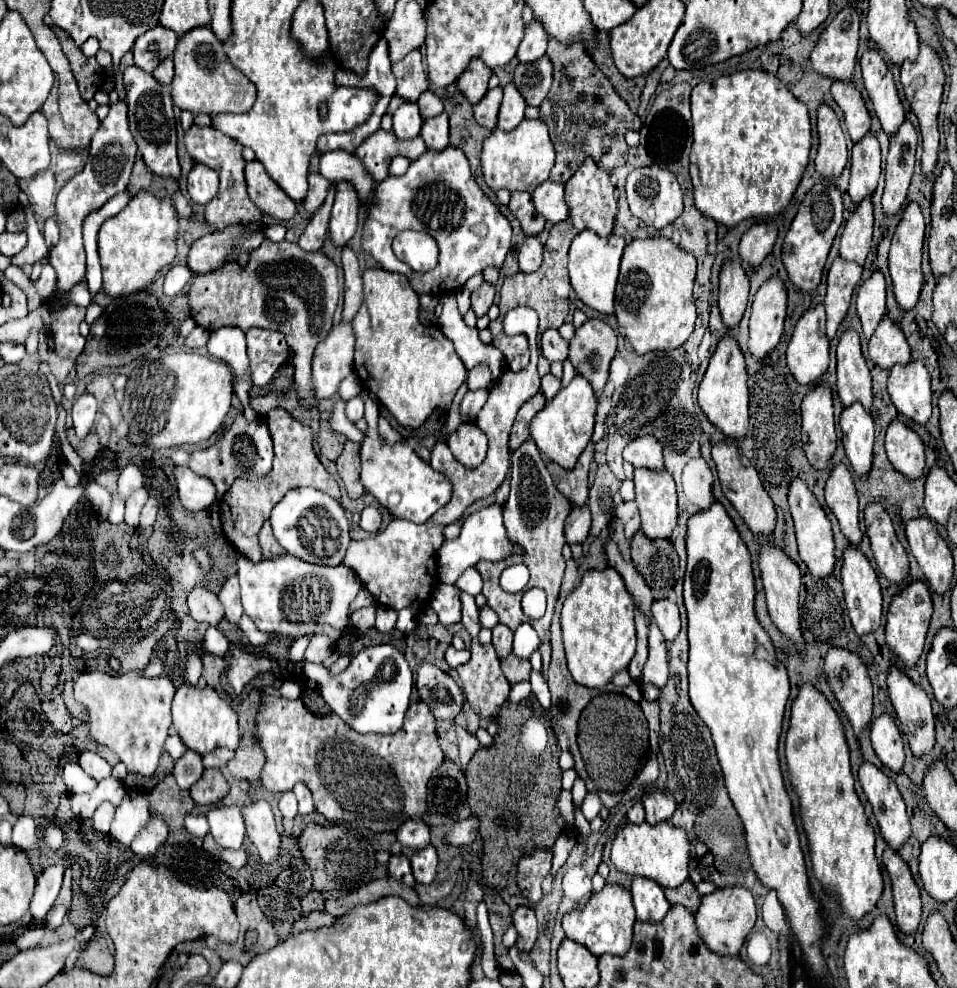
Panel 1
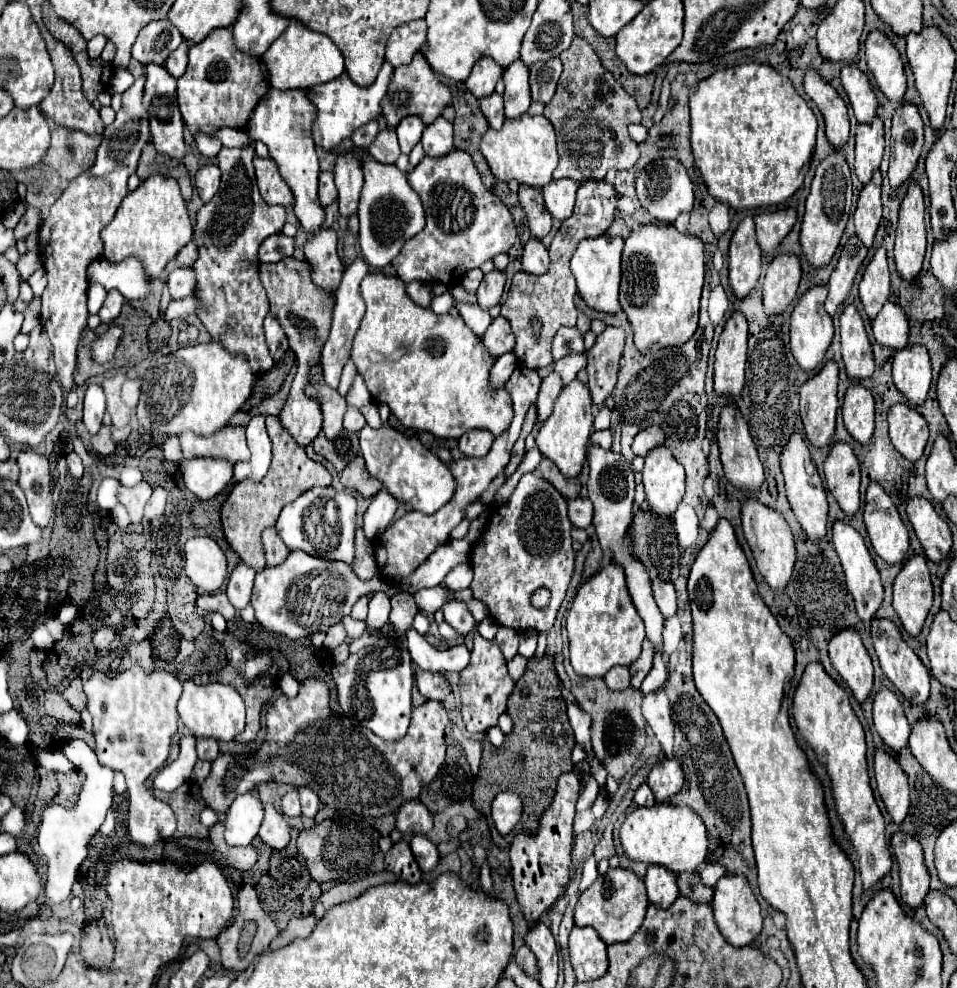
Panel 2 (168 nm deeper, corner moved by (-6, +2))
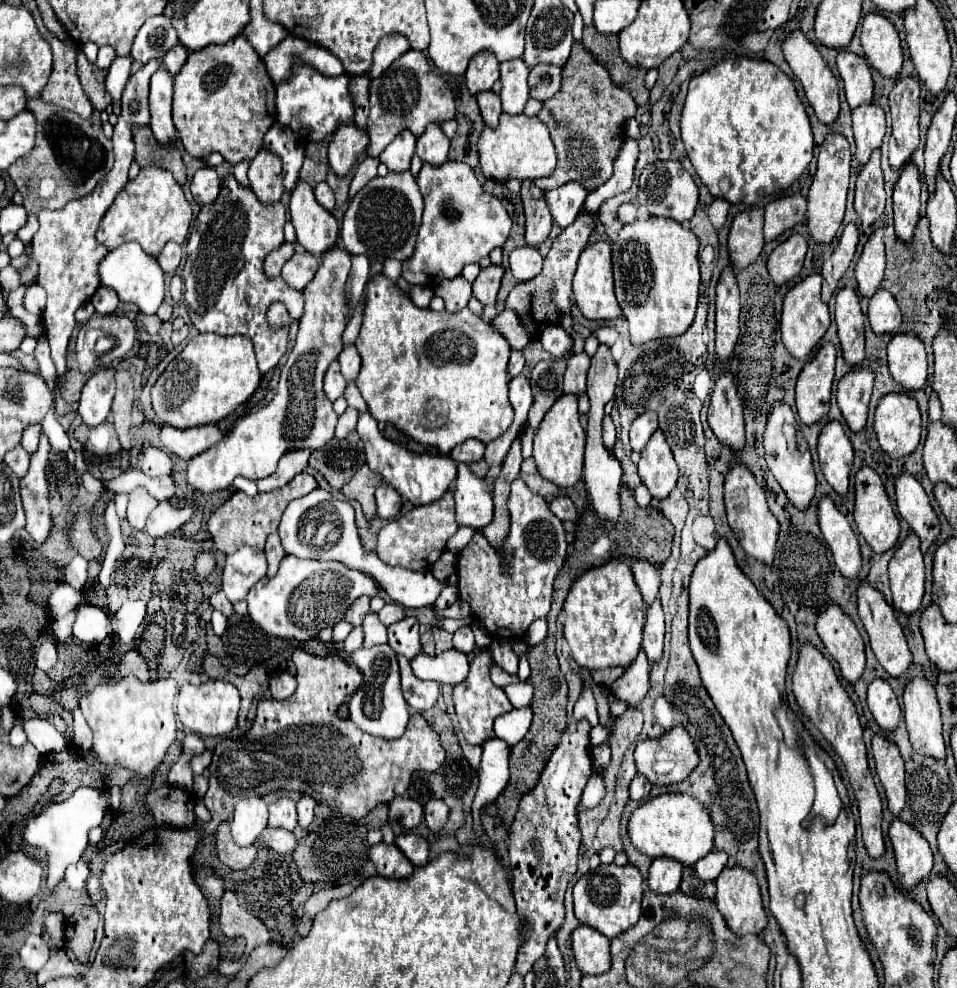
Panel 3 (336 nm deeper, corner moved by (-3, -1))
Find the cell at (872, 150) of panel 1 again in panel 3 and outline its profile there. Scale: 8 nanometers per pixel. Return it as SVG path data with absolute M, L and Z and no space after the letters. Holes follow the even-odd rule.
M861 105L853 109L853 133L855 133L855 157L859 165L865 165L875 149L881 147L885 135L885 113L879 105Z

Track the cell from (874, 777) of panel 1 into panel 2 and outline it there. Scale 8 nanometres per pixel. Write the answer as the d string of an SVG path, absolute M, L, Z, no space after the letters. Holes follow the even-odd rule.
M878 748L874 754L874 774L888 814L896 824L902 824L910 808L910 788L906 772L900 768L892 754Z

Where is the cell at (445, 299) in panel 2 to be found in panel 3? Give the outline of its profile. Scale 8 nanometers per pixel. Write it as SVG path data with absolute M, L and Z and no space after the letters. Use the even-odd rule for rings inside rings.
M413 287L411 293L409 293L411 301L421 307L421 309L429 309L429 303L433 299L433 291L429 287Z

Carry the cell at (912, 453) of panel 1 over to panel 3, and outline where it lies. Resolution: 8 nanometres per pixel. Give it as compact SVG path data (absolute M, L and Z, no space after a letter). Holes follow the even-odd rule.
M889 393L875 411L875 431L881 449L901 459L911 455L921 439L921 413L917 401L905 393Z

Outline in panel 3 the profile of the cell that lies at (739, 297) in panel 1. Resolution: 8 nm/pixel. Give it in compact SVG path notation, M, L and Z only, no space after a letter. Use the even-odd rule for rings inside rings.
M747 209L735 215L729 233L729 259L735 269L747 269L759 257L763 241L763 209Z

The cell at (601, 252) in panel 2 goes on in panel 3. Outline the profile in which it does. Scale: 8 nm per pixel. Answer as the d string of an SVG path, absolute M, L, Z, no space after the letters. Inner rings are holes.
M599 241L595 245L587 245L579 257L577 271L573 275L573 293L575 303L587 319L617 319L621 317L621 309L613 291L613 267L611 267L611 245L607 241Z

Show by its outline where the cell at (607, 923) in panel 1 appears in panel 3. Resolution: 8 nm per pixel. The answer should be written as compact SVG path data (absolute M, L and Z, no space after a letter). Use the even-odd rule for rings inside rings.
M599 865L595 871L585 873L573 887L575 901L575 917L579 923L589 925L613 939L619 937L625 929L635 925L641 917L641 899L643 899L643 879L639 869L633 865Z

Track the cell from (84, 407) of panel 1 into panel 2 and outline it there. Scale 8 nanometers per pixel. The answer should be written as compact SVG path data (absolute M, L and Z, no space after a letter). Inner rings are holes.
M90 384L86 388L84 398L84 424L90 434L96 434L102 426L102 418L106 412L106 396L100 384Z

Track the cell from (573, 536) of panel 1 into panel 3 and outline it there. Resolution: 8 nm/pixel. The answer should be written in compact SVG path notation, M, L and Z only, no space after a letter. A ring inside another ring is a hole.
M555 497L553 501L549 501L549 505L551 505L551 511L553 511L561 521L573 521L573 523L579 521L577 507L575 507L575 503L573 503L569 497Z

